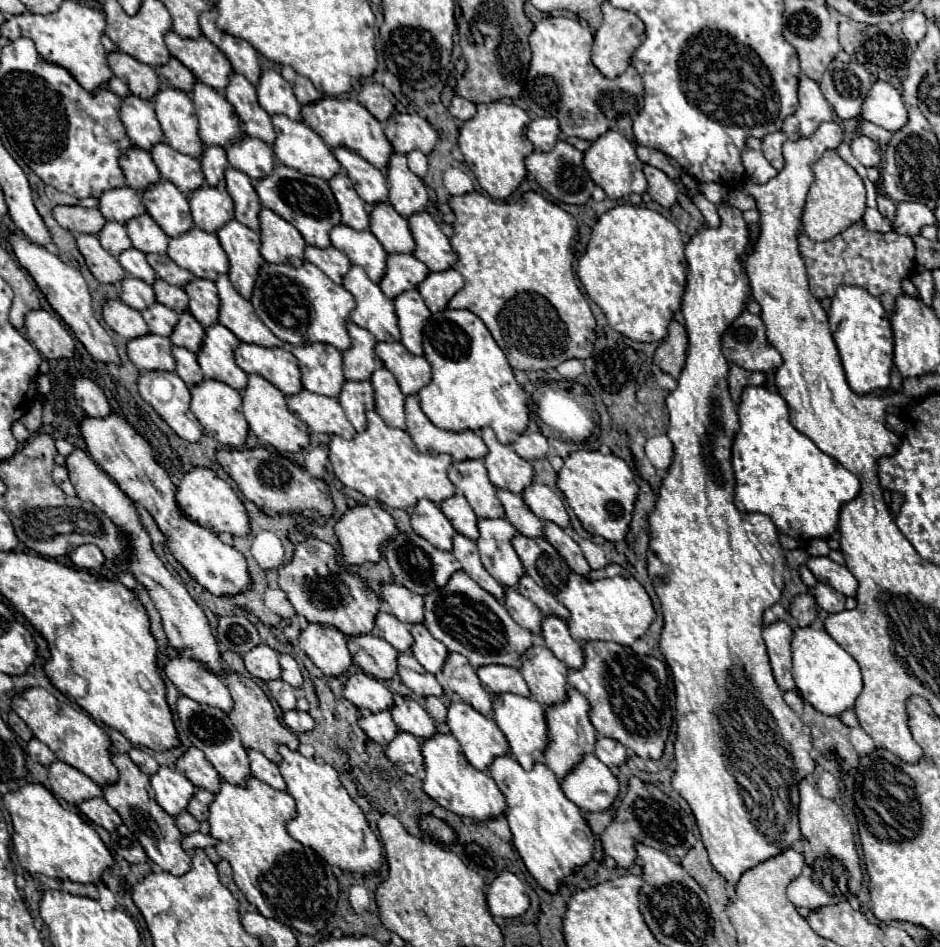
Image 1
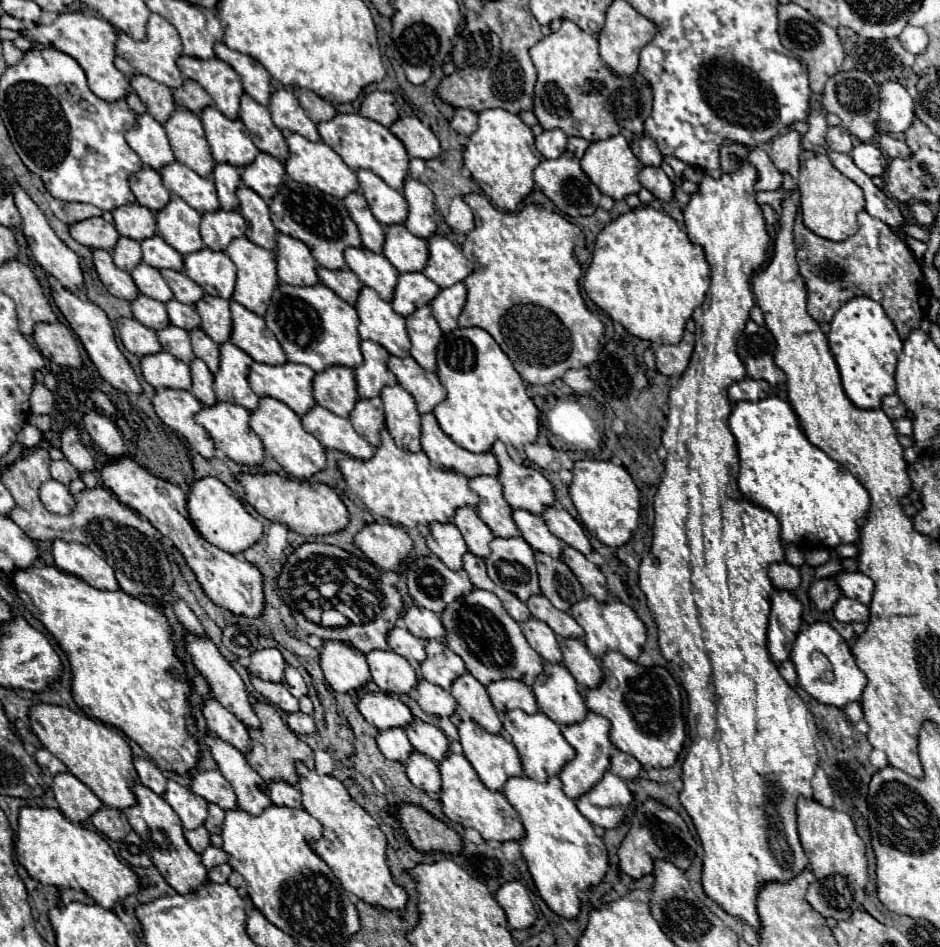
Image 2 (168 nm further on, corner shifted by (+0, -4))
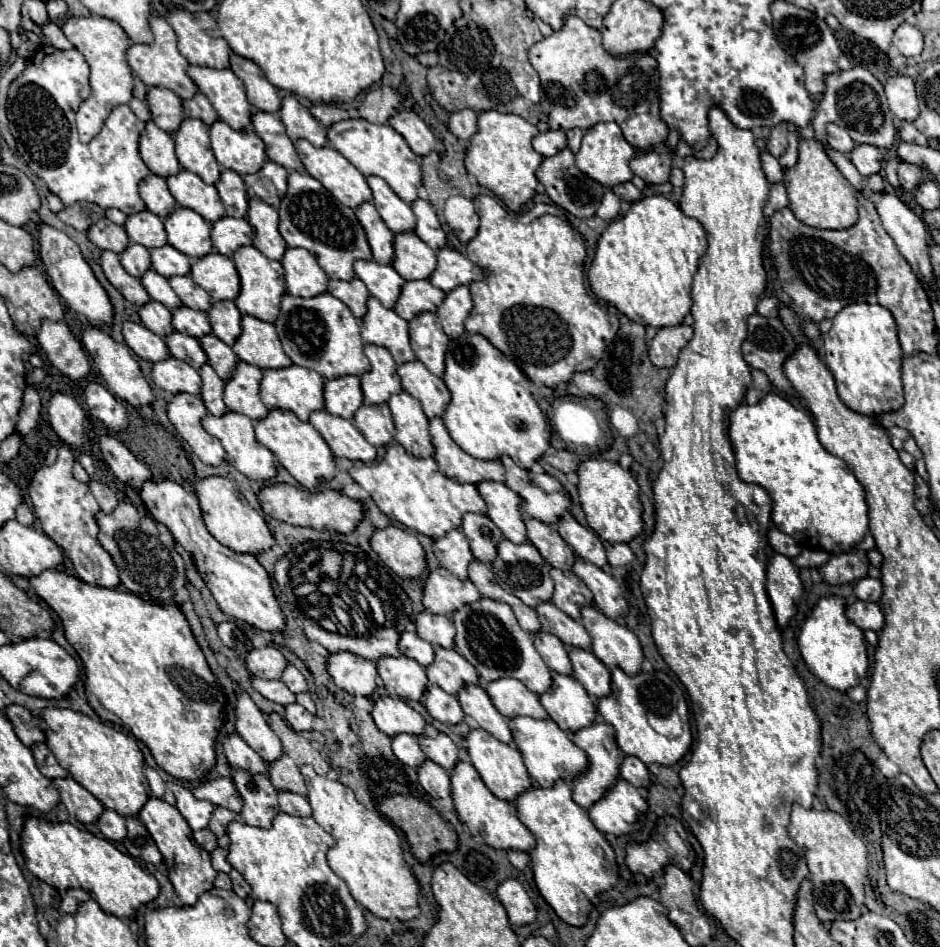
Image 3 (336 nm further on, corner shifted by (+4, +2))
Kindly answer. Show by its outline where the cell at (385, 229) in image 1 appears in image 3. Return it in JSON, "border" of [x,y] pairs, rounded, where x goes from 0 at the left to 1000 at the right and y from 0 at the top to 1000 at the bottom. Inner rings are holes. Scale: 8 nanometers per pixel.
{"border":[[[439,244],[422,246],[418,252],[418,263],[420,269],[416,280],[431,297],[454,295],[465,280],[463,265],[454,257],[450,257]]]}

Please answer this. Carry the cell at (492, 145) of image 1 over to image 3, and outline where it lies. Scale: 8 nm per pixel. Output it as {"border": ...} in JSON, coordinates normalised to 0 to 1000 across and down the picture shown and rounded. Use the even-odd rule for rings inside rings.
{"border":[[[512,117],[507,128],[507,140],[499,147],[495,176],[501,185],[507,187],[510,195],[524,202],[544,223],[552,223],[571,200],[569,181],[576,174],[578,166],[565,155],[565,147],[571,143],[571,134],[561,130],[552,121],[531,119],[531,117]]]}

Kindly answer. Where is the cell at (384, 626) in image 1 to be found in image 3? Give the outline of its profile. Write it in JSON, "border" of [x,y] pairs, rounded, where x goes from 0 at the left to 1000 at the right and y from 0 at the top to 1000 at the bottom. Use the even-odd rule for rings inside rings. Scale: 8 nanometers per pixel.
{"border":[[[429,666],[427,668],[427,675],[424,675],[424,687],[437,696],[441,696],[444,700],[448,700],[450,704],[454,704],[456,700],[461,700],[461,683],[450,677],[446,671],[441,668],[435,668],[435,666]]]}

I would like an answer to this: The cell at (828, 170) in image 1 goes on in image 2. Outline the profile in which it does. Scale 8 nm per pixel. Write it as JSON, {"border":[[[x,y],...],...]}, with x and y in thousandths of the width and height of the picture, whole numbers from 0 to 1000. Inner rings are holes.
{"border":[[[854,159],[852,162],[852,178],[848,187],[848,200],[852,206],[852,221],[854,221],[854,235],[871,250],[884,254],[899,254],[912,246],[912,225],[920,221],[918,202],[905,189],[901,189],[893,178],[886,176],[882,166],[876,162]]]}

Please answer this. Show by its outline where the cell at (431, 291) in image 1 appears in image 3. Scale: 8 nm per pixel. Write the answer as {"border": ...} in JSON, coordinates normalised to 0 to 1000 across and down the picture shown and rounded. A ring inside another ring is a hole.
{"border":[[[488,301],[480,309],[473,312],[471,320],[465,324],[465,335],[469,339],[471,350],[478,356],[488,356],[490,352],[495,352],[493,339],[499,333],[501,324],[503,324],[503,320],[501,320],[497,301]]]}

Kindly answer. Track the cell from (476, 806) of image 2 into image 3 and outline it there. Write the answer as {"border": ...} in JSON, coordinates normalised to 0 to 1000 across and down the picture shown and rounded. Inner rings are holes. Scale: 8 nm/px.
{"border":[[[488,804],[480,814],[480,842],[484,848],[484,856],[490,865],[490,869],[495,869],[499,873],[499,878],[503,882],[512,882],[514,888],[527,897],[552,897],[552,899],[563,899],[569,892],[569,884],[565,882],[565,878],[550,865],[548,859],[548,850],[544,846],[535,846],[529,844],[514,827],[514,823],[510,820],[507,812],[501,806]]]}

